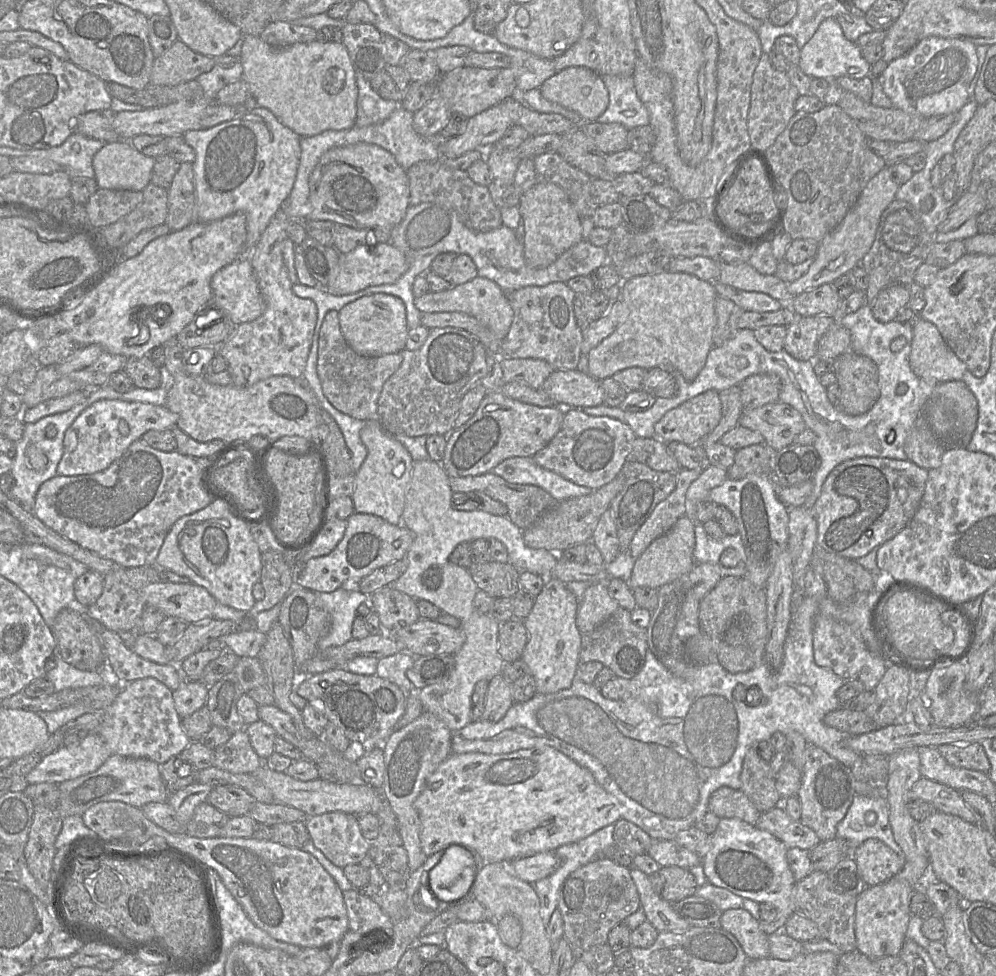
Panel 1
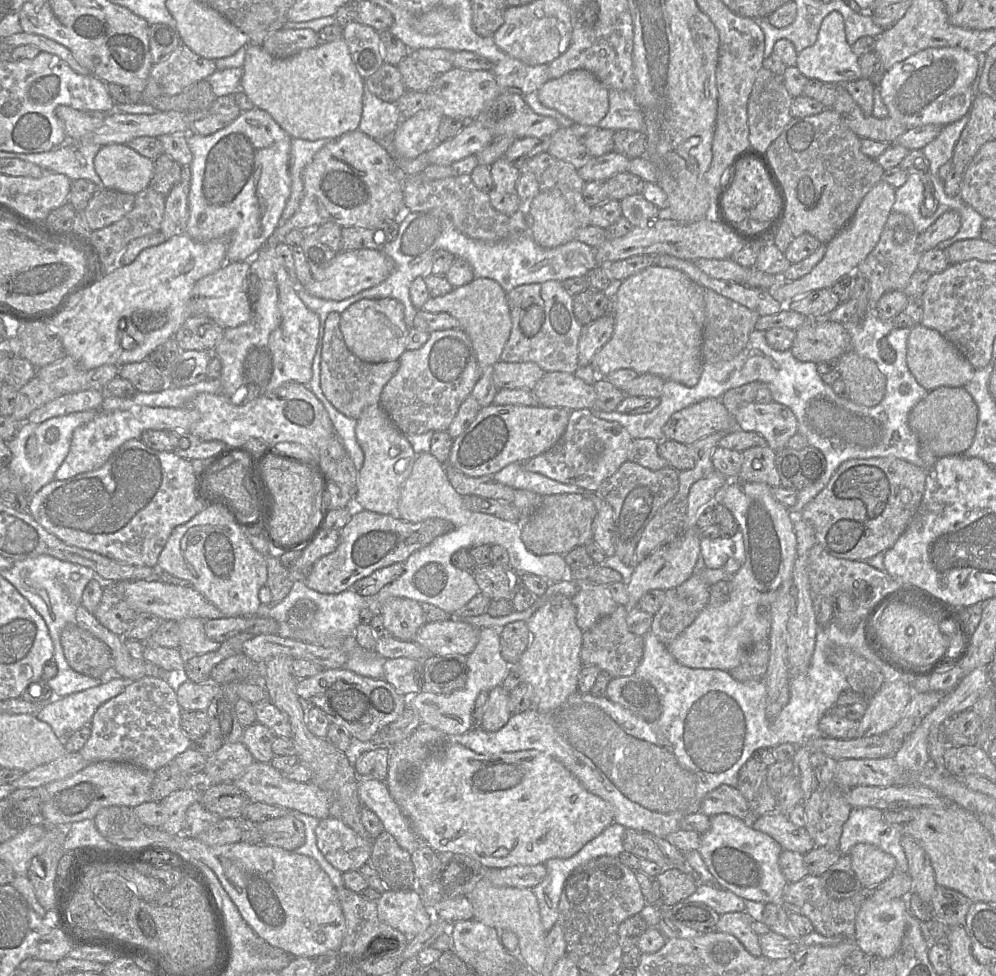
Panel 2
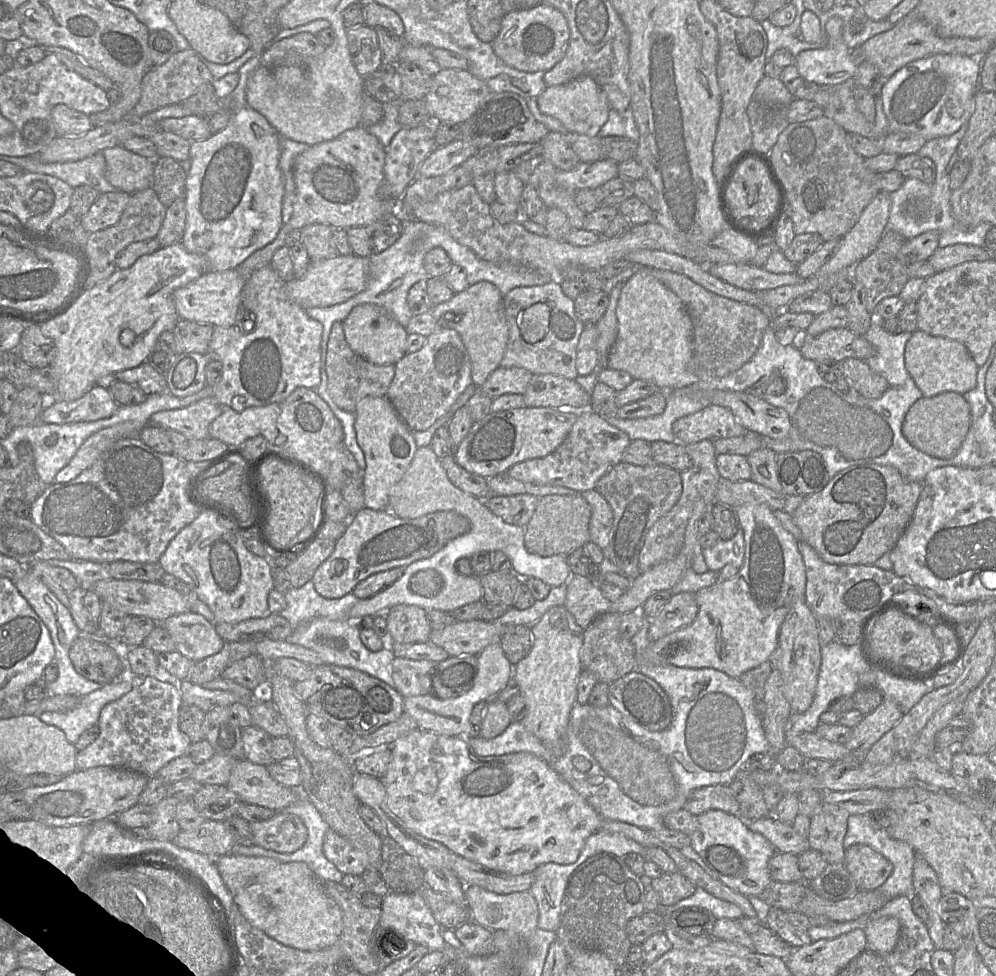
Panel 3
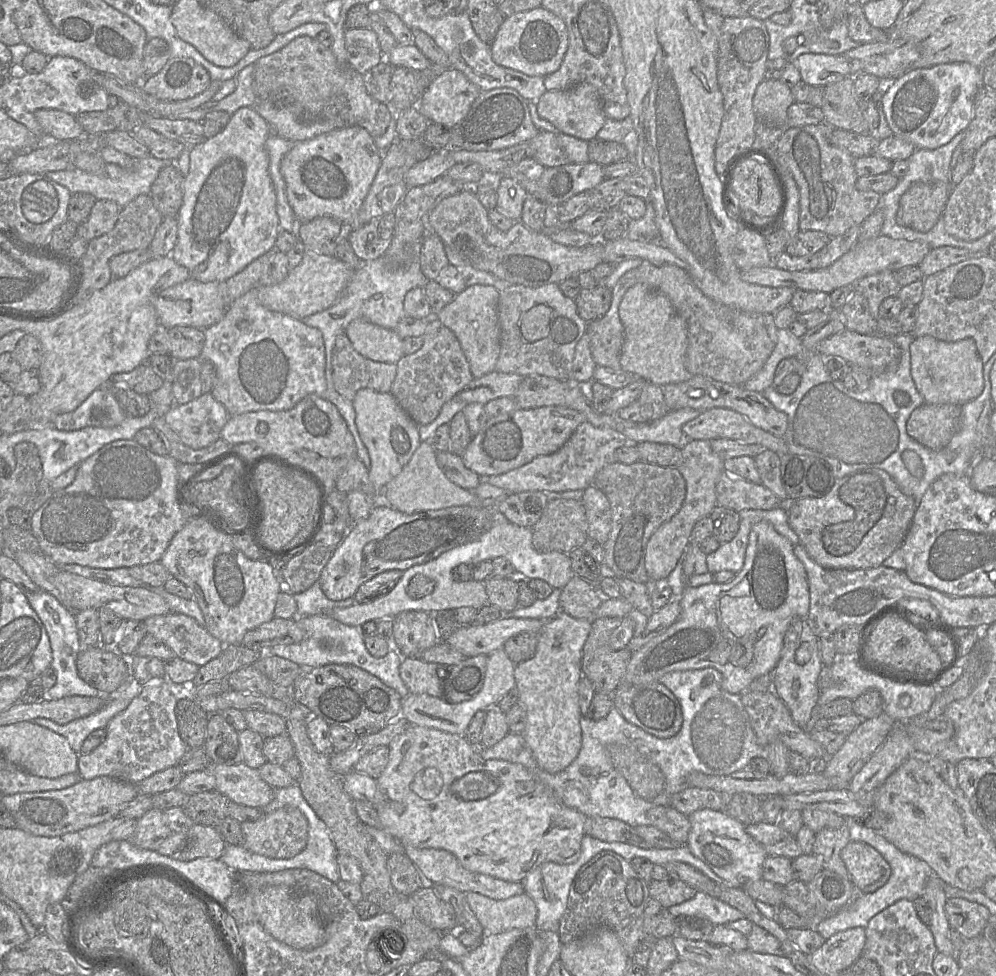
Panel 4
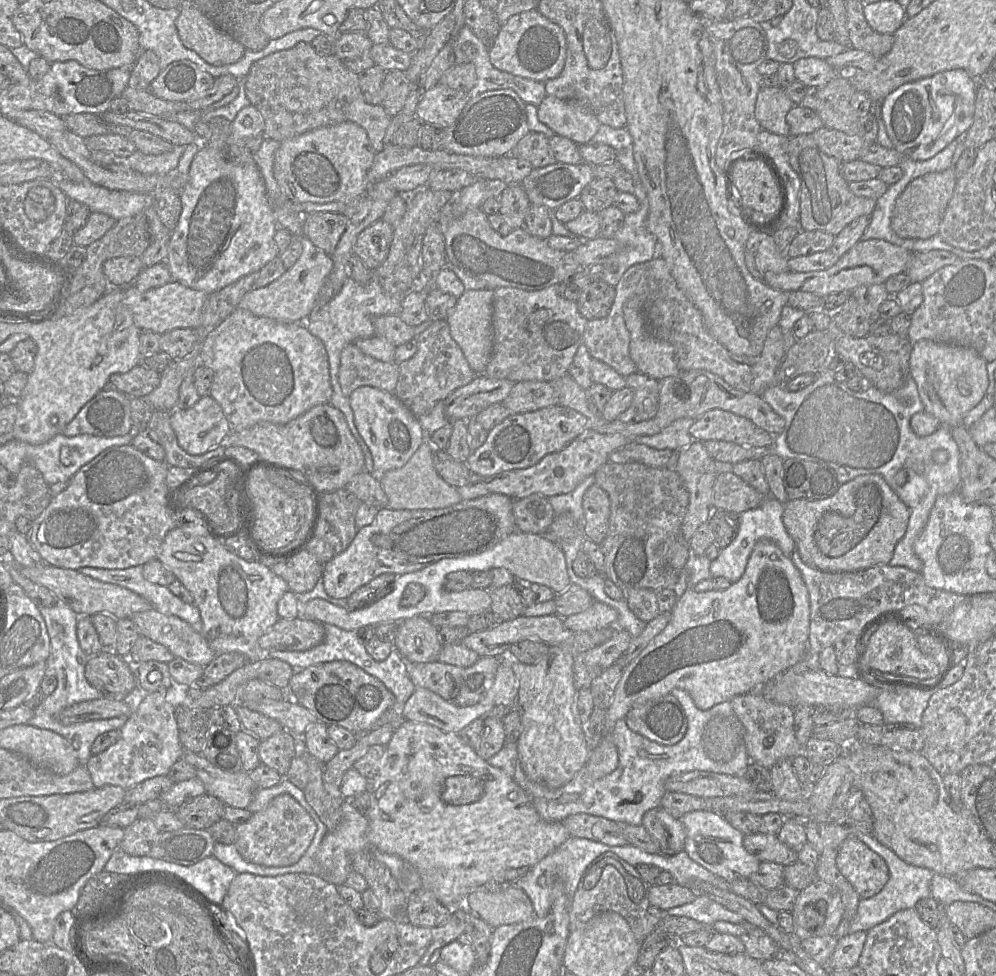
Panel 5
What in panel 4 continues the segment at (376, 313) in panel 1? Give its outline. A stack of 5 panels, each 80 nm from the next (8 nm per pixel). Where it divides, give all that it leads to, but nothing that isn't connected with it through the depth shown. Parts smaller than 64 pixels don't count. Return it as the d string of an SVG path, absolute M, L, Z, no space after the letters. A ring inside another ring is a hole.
M364 318L354 319L345 331L353 348L375 362L397 364L404 356L403 339L391 329Z

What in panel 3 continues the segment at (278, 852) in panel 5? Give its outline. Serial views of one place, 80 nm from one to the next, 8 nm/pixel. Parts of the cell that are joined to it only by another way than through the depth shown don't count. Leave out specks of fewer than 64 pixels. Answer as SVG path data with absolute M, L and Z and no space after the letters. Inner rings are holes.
M277 812L264 821L251 822L253 845L279 853L292 853L306 842L308 831L296 815Z

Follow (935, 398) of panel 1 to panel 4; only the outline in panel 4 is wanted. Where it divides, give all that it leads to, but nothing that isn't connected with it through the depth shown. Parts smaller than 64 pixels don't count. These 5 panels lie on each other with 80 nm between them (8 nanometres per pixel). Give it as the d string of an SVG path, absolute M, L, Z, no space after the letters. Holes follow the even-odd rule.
M928 404L915 408L906 424L908 435L934 451L946 447L960 426L962 405Z

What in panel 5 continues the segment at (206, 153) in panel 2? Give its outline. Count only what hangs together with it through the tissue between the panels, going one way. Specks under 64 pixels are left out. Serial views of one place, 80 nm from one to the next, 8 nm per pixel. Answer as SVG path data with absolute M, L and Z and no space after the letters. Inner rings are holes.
M253 105L246 106L232 122L228 155L205 146L194 156L181 190L182 211L176 228L171 232L165 261L172 281L210 295L243 276L260 271L269 261L279 256L274 241L274 234L279 227L275 211L254 154L247 148L249 139L264 136L264 128L265 122L258 109Z

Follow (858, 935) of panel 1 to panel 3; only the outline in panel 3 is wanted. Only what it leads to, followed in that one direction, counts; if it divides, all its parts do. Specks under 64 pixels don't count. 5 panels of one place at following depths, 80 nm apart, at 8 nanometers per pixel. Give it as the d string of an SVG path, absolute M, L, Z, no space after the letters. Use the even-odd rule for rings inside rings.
M890 916L869 918L863 930L867 950L884 956L894 949L898 941L900 923L895 917Z

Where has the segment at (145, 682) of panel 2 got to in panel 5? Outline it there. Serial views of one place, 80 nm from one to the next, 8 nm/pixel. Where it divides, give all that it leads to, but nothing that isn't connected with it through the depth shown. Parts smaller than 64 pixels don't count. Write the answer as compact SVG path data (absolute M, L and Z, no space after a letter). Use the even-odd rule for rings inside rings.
M165 691L143 694L141 700L133 704L131 715L120 729L120 739L105 751L92 755L88 760L85 766L96 788L114 785L129 789L147 779L167 775L170 768L182 758L184 747L179 739L174 707L166 701L164 695Z

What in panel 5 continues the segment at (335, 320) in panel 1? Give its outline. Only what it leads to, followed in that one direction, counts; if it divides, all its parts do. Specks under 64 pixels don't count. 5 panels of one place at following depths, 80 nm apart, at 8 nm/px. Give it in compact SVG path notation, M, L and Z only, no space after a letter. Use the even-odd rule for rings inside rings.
M354 343L346 345L340 358L338 379L344 396L348 397L359 387L370 386L393 393L399 378L398 363L382 362L364 354Z

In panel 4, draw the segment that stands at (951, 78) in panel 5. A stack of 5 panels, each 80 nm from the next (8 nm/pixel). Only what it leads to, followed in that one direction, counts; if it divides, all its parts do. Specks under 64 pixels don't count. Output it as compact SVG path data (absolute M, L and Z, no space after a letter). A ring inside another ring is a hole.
M967 62L915 69L884 86L882 109L894 135L910 142L916 149L936 149L967 128L974 117L975 96L980 87L980 68Z

